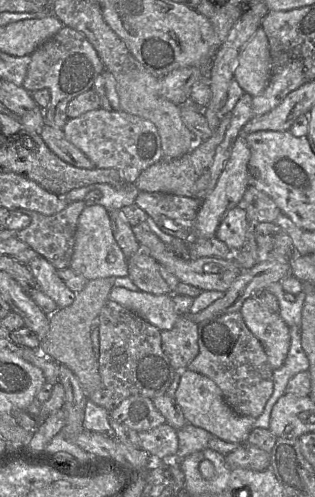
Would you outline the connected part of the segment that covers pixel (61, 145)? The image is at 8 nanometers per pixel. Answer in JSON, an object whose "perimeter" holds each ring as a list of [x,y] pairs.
{"perimeter":[[[45,124],[40,136],[47,147],[66,163],[83,169],[95,168],[93,162],[79,148],[66,139],[62,129]]]}

